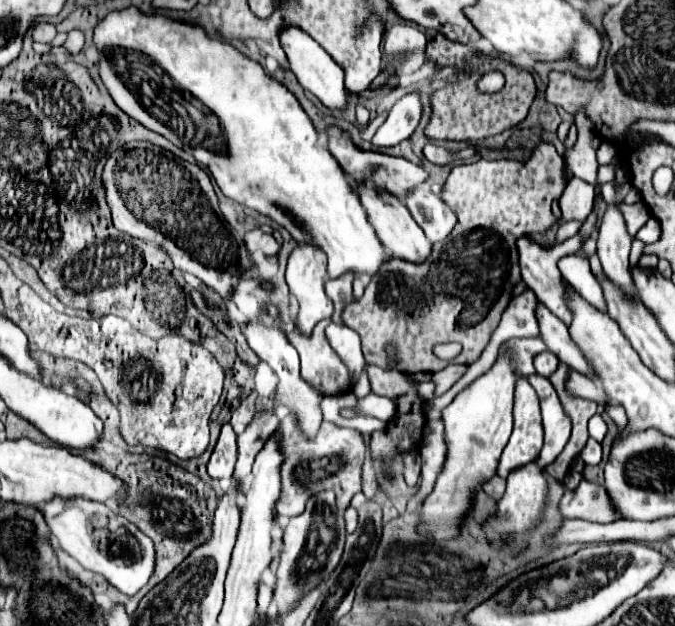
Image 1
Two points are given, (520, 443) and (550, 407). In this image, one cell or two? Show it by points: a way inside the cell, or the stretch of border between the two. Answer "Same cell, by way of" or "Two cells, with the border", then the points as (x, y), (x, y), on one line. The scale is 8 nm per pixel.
Two cells, with the border (527, 378), (527, 381), (532, 385), (532, 390), (535, 390), (538, 395), (544, 427), (544, 445), (536, 462)

